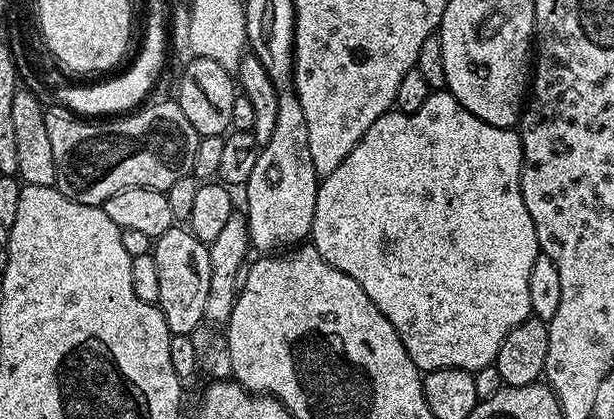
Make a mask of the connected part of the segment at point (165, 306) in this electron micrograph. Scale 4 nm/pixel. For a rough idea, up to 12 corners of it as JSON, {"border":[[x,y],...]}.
{"border":[[154,238],[157,302],[172,335],[205,321],[209,245]]}

